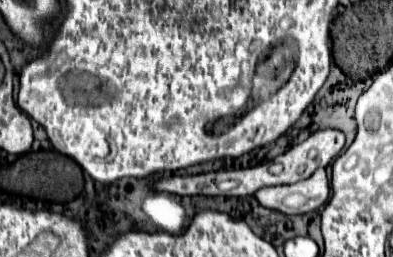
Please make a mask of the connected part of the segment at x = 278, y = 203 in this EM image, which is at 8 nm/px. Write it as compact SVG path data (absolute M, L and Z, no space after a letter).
M316 169L308 179L294 185L262 187L254 193L262 207L280 211L284 215L302 215L316 211L330 197L330 183L324 169Z

